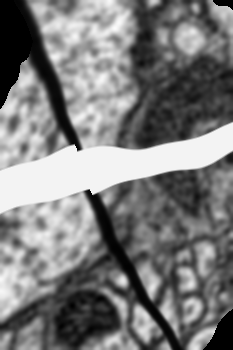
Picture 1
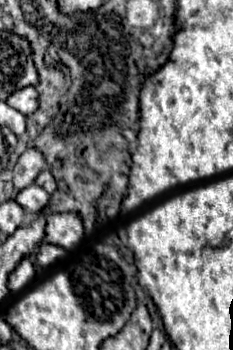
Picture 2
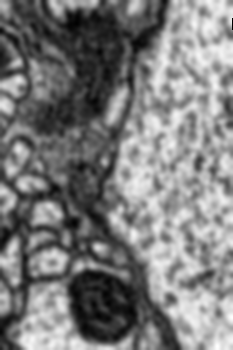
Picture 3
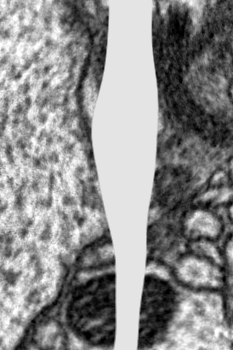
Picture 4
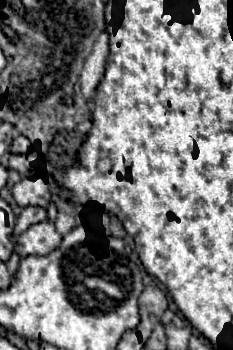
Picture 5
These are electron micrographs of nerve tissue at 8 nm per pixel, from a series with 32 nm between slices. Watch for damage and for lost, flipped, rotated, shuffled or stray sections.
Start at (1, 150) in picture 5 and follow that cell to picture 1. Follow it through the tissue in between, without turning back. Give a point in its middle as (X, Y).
(204, 250)

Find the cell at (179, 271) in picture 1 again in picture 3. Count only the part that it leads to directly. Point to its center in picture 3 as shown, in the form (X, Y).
(33, 186)

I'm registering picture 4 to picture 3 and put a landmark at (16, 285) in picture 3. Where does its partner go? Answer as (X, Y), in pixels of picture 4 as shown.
(232, 295)

